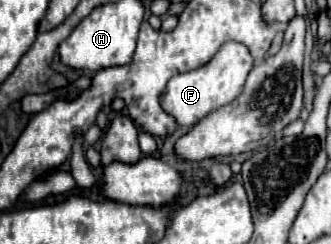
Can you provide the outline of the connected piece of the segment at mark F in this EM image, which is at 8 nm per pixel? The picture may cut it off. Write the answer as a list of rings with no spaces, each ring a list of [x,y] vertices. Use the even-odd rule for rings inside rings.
[[[235,41],[223,43],[221,49],[215,53],[215,57],[209,63],[205,63],[199,69],[193,69],[193,71],[187,71],[187,73],[181,73],[181,75],[175,75],[173,79],[169,79],[165,93],[161,95],[161,107],[169,115],[173,115],[181,127],[193,127],[209,111],[215,111],[217,107],[223,107],[223,105],[231,103],[233,99],[237,99],[237,95],[243,91],[245,79],[253,67],[253,63],[255,63],[255,59],[243,43],[235,43]]]

